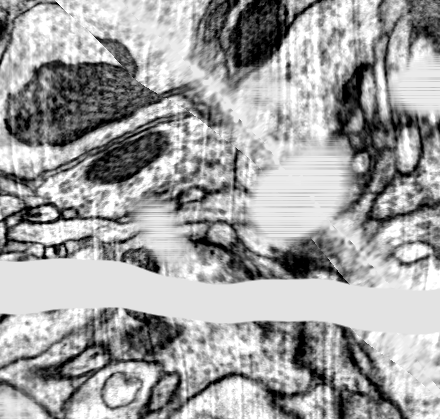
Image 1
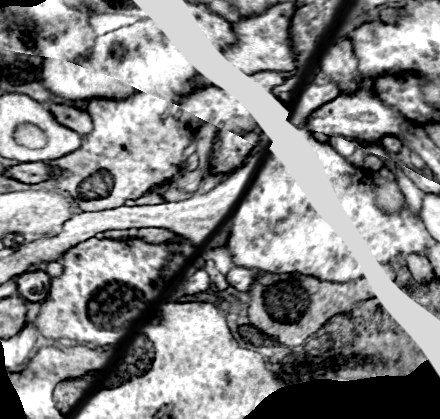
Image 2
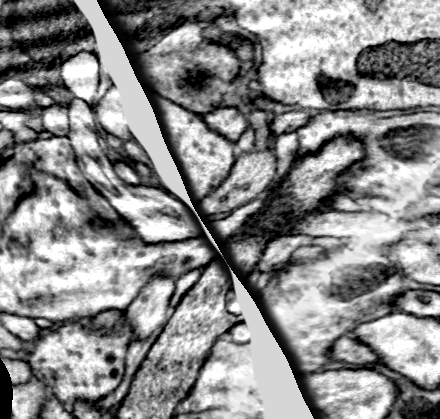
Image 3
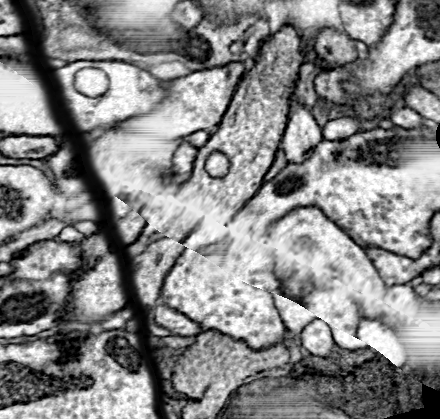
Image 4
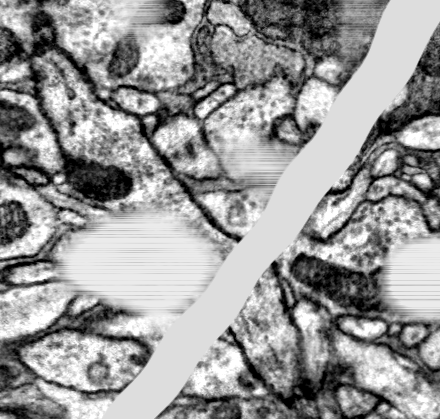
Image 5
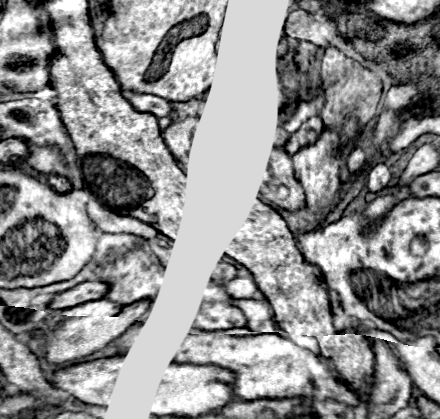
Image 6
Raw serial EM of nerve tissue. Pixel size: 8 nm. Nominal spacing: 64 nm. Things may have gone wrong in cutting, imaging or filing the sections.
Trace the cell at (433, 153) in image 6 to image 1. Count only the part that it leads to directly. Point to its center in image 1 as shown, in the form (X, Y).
(424, 53)

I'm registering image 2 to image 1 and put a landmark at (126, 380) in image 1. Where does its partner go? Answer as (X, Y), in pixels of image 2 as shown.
(36, 142)

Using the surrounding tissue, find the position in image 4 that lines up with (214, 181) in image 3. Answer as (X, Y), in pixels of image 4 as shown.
(172, 268)

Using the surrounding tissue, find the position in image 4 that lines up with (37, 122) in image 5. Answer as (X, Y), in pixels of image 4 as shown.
(43, 303)

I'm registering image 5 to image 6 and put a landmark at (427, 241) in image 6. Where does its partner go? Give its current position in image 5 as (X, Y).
(382, 234)

